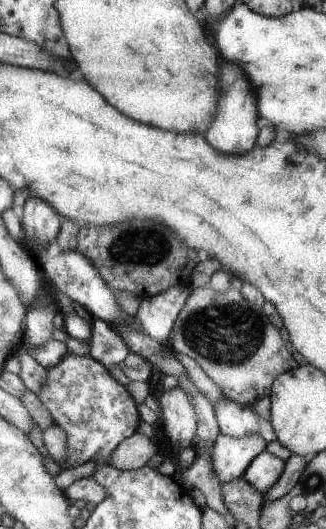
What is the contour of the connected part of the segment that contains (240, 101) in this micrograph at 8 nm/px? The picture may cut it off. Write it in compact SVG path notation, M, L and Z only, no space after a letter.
M225 60L225 68L221 68L221 104L217 104L217 116L213 118L207 134L203 134L213 148L228 155L248 154L256 146L255 141L260 130L257 125L261 116L256 92L243 72L237 64Z

